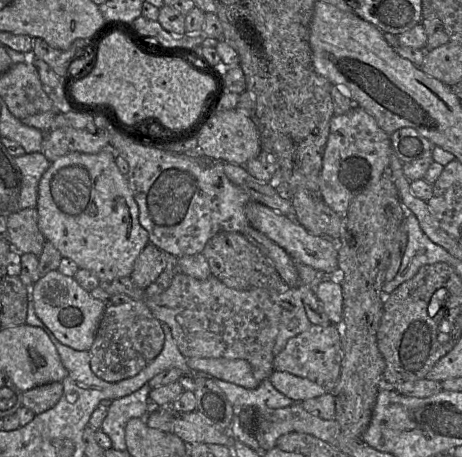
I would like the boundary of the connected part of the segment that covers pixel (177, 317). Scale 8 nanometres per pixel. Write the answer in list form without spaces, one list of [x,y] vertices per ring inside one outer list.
[[[176,273],[169,288],[155,296],[147,296],[130,277],[102,280],[98,287],[110,295],[126,294],[143,302],[161,324],[170,327],[180,352],[186,358],[243,359],[249,362],[258,381],[268,379],[274,372],[273,349],[283,309],[279,290],[236,290],[213,275],[198,280],[183,273]]]

